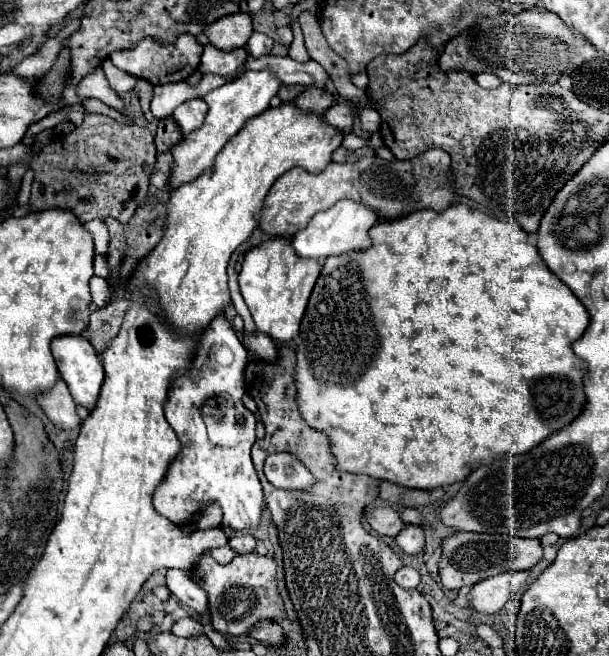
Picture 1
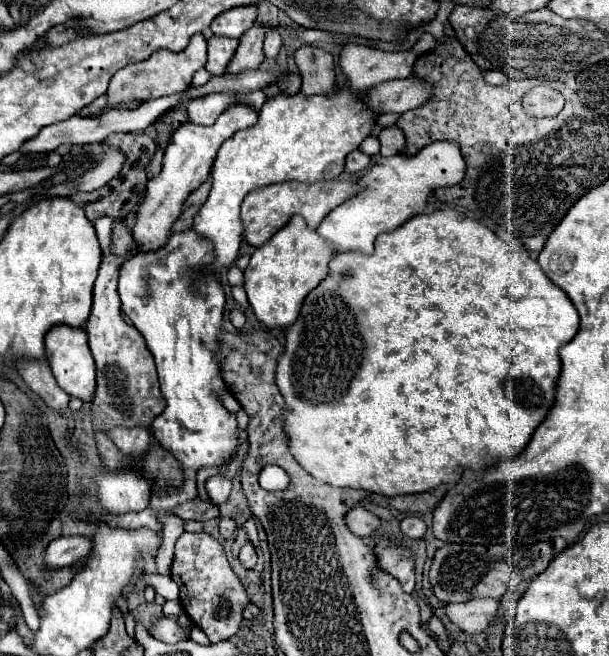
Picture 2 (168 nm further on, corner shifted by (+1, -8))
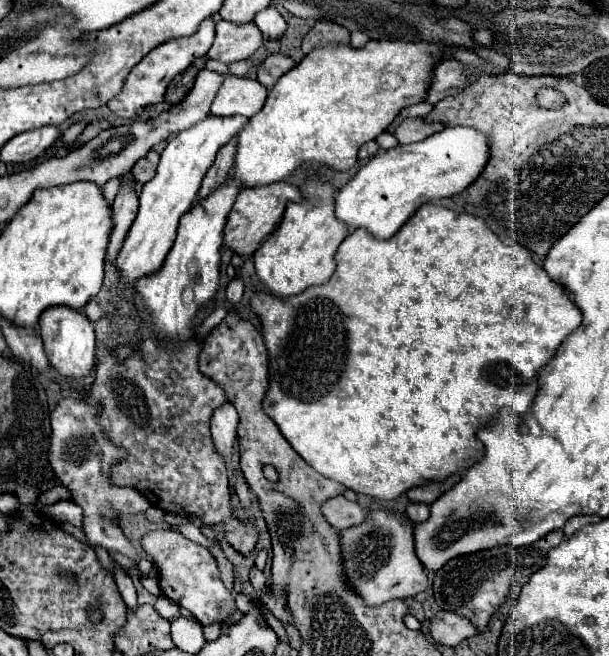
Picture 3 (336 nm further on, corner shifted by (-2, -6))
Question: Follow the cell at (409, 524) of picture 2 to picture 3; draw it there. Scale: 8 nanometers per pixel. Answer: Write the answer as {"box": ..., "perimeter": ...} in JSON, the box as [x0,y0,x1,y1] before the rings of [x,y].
{"box":[406,503,430,523],"perimeter":[[[410,503],[408,509],[406,509],[406,515],[412,523],[422,523],[428,519],[428,511],[430,507],[428,505],[422,505],[422,503]]]}

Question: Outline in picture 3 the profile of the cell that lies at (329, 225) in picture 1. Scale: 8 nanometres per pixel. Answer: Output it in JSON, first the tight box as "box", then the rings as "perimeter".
{"box":[334,127,486,239],"perimeter":[[[448,127],[426,137],[424,141],[392,147],[384,153],[374,155],[374,159],[362,165],[360,171],[354,175],[354,179],[350,179],[340,189],[334,209],[336,219],[350,229],[362,227],[370,231],[376,239],[390,239],[430,199],[442,199],[462,193],[480,175],[484,165],[486,165],[486,137],[470,127]]]}

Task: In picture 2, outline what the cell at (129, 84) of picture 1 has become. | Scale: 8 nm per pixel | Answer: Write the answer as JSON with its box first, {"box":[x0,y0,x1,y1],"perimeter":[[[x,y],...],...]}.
{"box":[79,95,107,117],"perimeter":[[[102,95],[101,97],[97,98],[88,106],[84,107],[80,112],[79,115],[82,117],[89,117],[98,114],[107,104],[107,96]]]}

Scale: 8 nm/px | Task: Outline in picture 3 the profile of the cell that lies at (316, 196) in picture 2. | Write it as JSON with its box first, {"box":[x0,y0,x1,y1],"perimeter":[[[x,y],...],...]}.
{"box":[224,181,302,257],"perimeter":[[[286,181],[272,183],[266,187],[254,187],[254,189],[242,189],[234,201],[234,207],[228,215],[226,221],[226,231],[224,231],[224,245],[236,251],[238,255],[250,257],[264,241],[266,237],[280,225],[282,215],[286,211],[286,201],[302,201],[302,191]]]}

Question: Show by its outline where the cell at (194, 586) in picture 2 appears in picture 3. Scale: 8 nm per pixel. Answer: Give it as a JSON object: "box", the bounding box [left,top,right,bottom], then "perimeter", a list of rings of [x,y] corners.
{"box":[142,531,236,625],"perimeter":[[[178,531],[146,533],[142,539],[142,545],[146,553],[154,559],[156,567],[160,569],[158,581],[160,581],[162,593],[168,599],[172,599],[176,605],[188,609],[196,617],[198,623],[212,625],[216,621],[228,621],[228,617],[232,617],[232,613],[236,611],[234,595],[222,583],[218,563],[206,547],[186,539]]]}

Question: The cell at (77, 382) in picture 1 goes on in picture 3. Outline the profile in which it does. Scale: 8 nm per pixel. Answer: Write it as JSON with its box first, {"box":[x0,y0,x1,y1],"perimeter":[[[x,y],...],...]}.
{"box":[40,307,94,379],"perimeter":[[[56,307],[54,311],[46,311],[40,323],[40,337],[44,341],[44,349],[50,365],[64,377],[84,379],[92,373],[94,361],[94,327],[84,313],[70,311],[68,307]]]}

